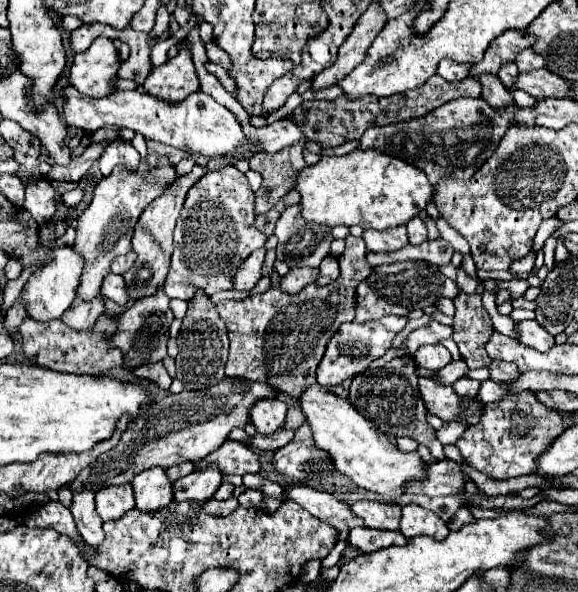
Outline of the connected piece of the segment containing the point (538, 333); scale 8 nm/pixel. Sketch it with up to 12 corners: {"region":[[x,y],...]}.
{"region":[[536,320],[518,322],[520,342],[546,352],[554,346]]}

